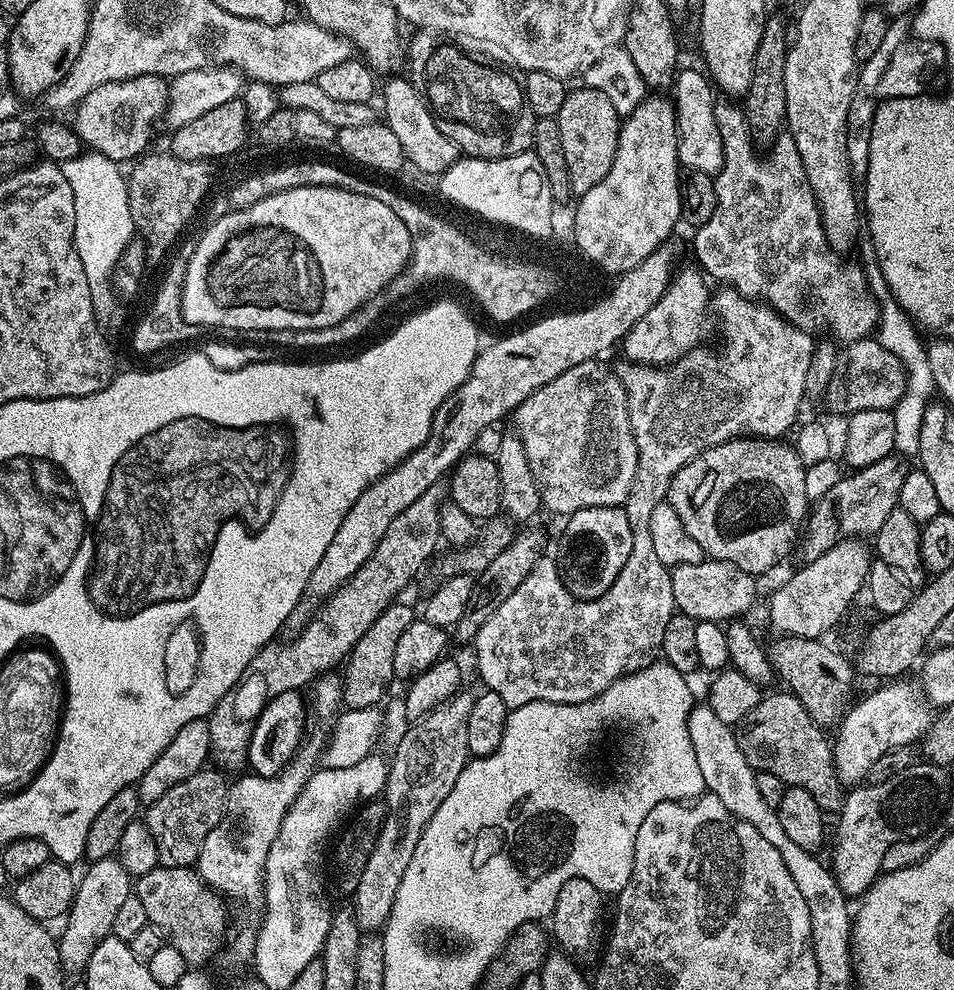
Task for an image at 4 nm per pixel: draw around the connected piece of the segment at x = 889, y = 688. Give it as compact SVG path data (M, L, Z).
M896 678L891 682L881 683L880 689L877 692L872 692L869 694L865 700L860 700L851 705L847 709L847 712L844 714L842 721L839 723L838 729L840 728L840 733L837 734L836 740L834 736L834 743L832 744L832 757L834 758L834 766L836 767L836 773L838 774L838 778L840 779L841 785L844 786L856 786L861 783L867 777L868 771L870 770L870 766L874 766L874 762L878 762L878 758L882 758L882 754L886 754L890 750L894 750L895 748L906 748L909 747L913 742L911 740L919 741L921 737L923 737L924 733L927 732L928 727L931 726L934 719L934 708L931 703L922 695L921 689L917 687L915 683L907 684L907 679L904 678Z

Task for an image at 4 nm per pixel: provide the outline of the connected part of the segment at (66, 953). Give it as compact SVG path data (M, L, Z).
M120 859L93 860L87 866L89 868L85 870L84 877L79 877L76 897L72 899L72 907L68 910L68 925L65 926L64 933L59 933L58 936L60 967L68 974L83 973L87 969L96 947L112 935L118 909L134 892L134 877L126 871Z

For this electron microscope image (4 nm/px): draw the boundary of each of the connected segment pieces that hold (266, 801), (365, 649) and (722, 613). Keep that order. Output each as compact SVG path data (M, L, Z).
M309 735L300 745L291 764L276 776L257 776L255 774L241 775L241 780L233 779L228 790L228 805L224 807L224 816L206 834L206 842L202 842L200 856L196 859L195 867L199 876L216 892L225 897L237 896L240 900L252 904L264 899L264 867L266 866L266 854L270 854L270 846L274 846L274 838L278 838L278 830L282 830L282 818L290 810L290 806L298 798L298 794L306 786L306 782L312 773L316 771L322 760L322 749L326 743L325 737Z
M393 602L386 610L382 610L382 614L378 614L378 618L370 622L370 630L366 630L362 638L358 638L358 642L348 653L343 665L344 672L342 671L342 704L345 709L377 707L385 699L383 696L387 694L388 687L394 684L394 650L398 646L398 638L402 638L406 626L410 626L414 619L411 606L400 603Z
M705 558L702 562L678 564L671 569L672 589L677 609L696 621L715 620L732 622L756 600L757 577L750 572L743 572L730 562Z

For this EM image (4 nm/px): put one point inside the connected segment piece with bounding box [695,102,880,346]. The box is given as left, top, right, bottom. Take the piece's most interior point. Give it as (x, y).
(765, 239)

